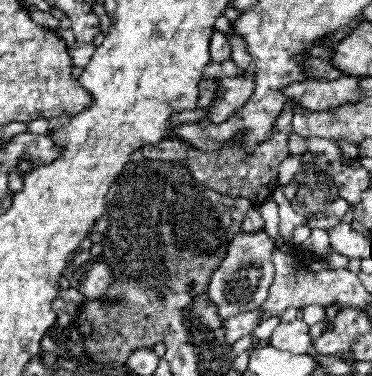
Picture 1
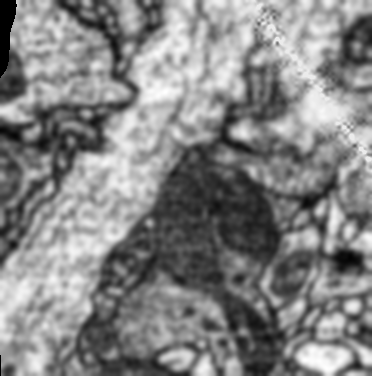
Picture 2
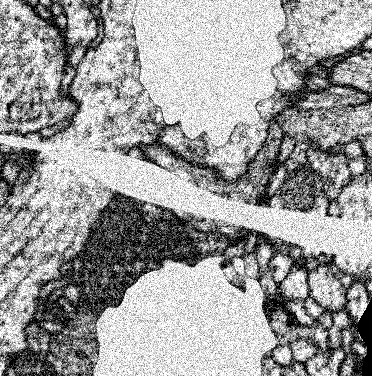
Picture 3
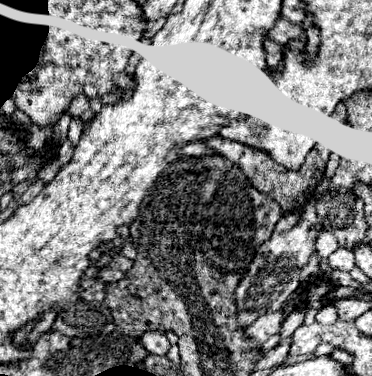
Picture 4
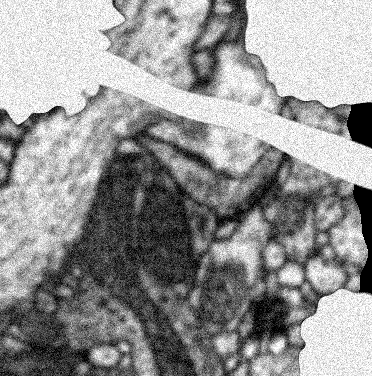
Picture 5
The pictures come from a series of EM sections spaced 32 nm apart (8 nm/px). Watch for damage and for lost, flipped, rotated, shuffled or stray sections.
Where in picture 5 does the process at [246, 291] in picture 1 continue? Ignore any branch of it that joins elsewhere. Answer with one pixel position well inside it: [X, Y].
[225, 285]

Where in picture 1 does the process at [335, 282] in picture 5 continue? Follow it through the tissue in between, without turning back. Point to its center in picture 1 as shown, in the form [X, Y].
[344, 240]

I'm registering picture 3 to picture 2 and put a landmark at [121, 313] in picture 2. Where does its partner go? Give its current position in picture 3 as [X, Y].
[55, 348]

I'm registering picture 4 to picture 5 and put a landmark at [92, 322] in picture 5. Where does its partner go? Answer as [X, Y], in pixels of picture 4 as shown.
[145, 309]

